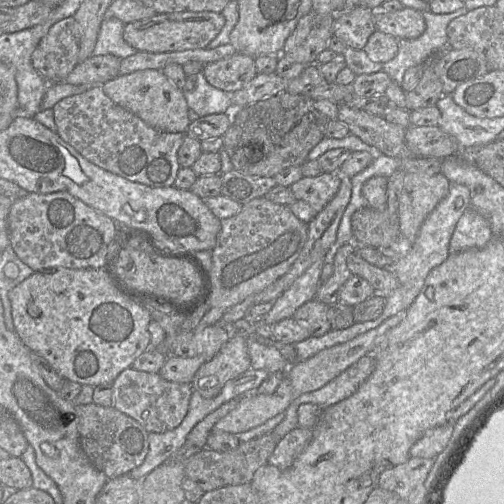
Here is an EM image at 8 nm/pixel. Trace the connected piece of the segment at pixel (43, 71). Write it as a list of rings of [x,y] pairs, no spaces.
[[[74,17],[51,26],[32,53],[32,65],[49,83],[64,82],[79,63],[80,27]]]

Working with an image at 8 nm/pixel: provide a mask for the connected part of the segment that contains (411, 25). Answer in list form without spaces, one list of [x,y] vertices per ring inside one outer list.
[[[403,7],[394,12],[375,12],[375,28],[398,39],[415,39],[421,36],[426,24],[422,12]]]

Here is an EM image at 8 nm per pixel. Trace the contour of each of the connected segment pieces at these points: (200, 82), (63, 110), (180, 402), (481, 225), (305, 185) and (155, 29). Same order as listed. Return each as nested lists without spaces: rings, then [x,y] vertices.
[[[202,71],[196,74],[194,90],[182,92],[189,109],[193,110],[199,117],[210,114],[232,113],[229,94],[211,86]]]
[[[94,85],[81,94],[64,98],[52,110],[58,136],[88,161],[131,182],[154,188],[174,186],[180,169],[178,150],[186,134],[164,132],[147,125],[138,116],[114,103],[104,93],[102,85]]]
[[[129,367],[113,381],[112,407],[136,420],[148,433],[163,433],[176,428],[183,421],[192,392],[190,384],[167,381],[158,373]]]
[[[469,207],[456,224],[449,243],[449,253],[483,247],[492,237],[493,233],[487,219]]]
[[[323,172],[314,177],[302,177],[289,188],[296,200],[308,203],[319,213],[335,196],[340,186],[338,173]]]
[[[212,11],[156,14],[125,24],[123,39],[139,52],[163,53],[204,49],[220,33],[224,24],[223,15]]]

